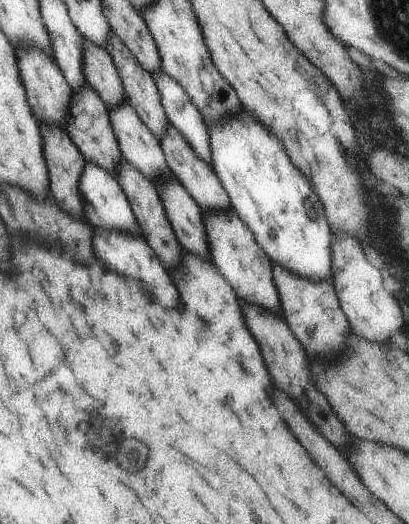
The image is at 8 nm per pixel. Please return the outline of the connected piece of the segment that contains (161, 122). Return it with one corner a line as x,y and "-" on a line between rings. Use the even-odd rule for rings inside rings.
111,30
108,32
106,44
106,51
110,54
111,60
122,82
125,100
133,107
137,116
144,122
153,136
160,139
165,132
165,127
169,124
152,76
137,62
137,59
124,46
121,39

